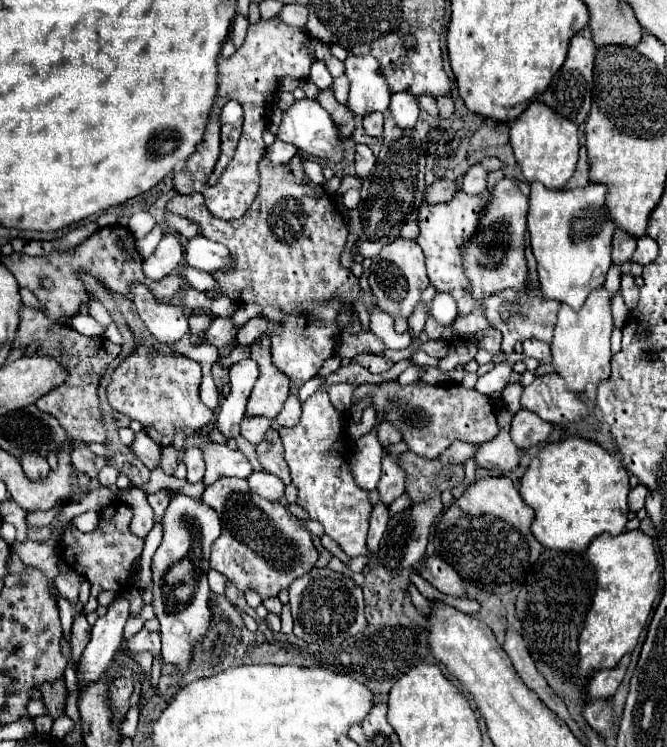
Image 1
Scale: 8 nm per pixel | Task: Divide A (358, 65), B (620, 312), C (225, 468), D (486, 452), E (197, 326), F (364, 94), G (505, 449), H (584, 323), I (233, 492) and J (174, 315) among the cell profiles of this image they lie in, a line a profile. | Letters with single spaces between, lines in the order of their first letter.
A F
B
C
D G
E
H
I
J

